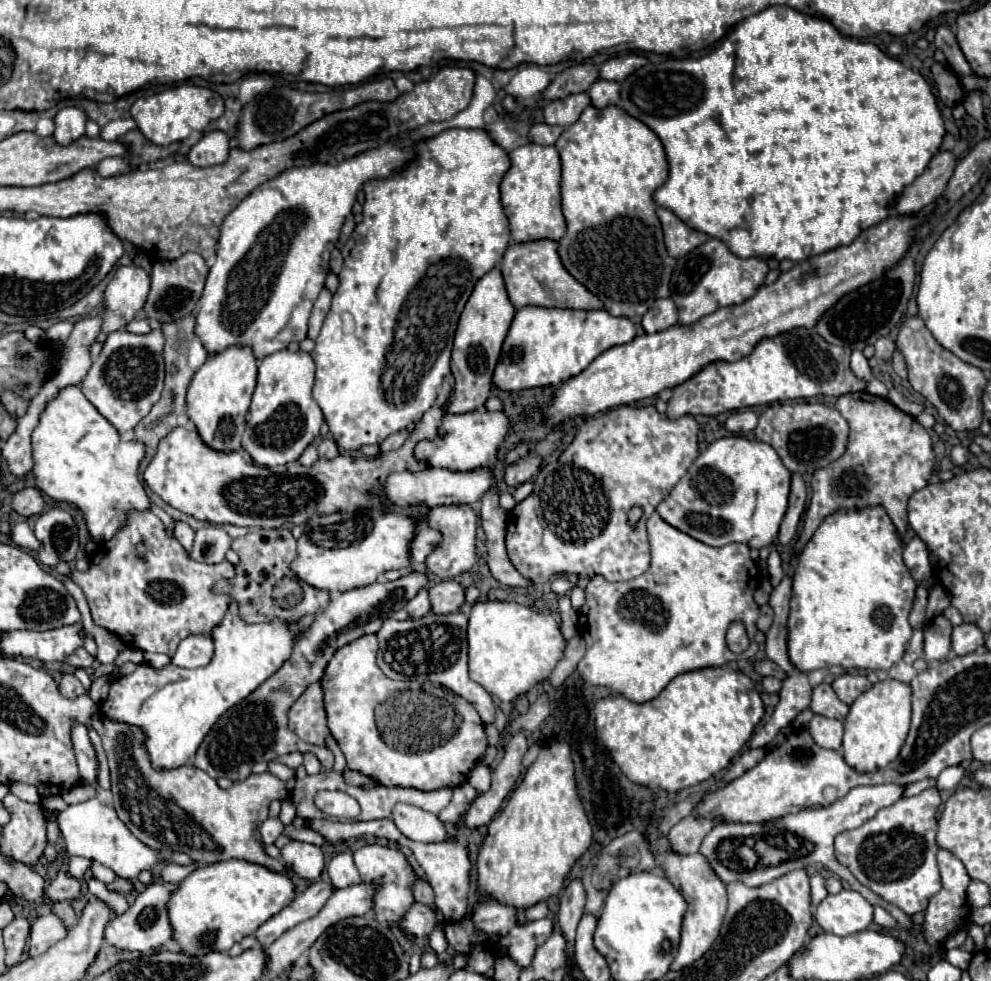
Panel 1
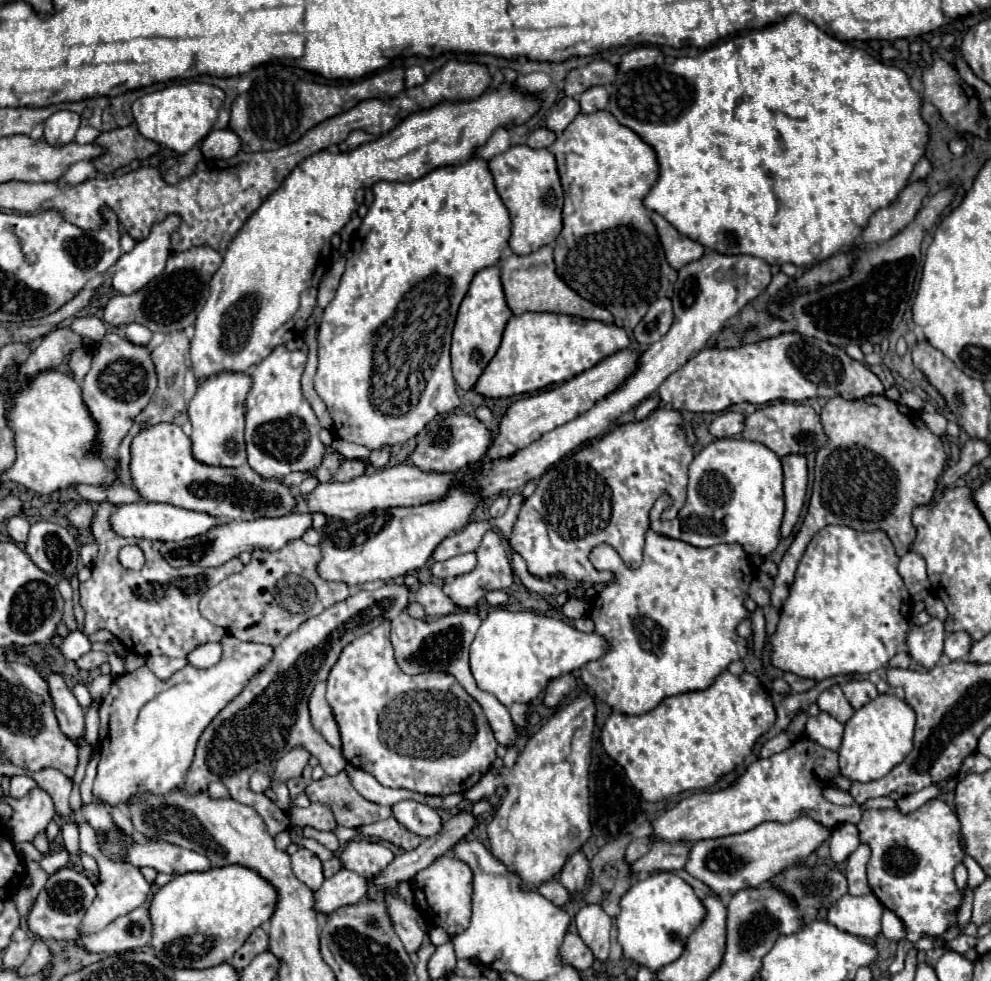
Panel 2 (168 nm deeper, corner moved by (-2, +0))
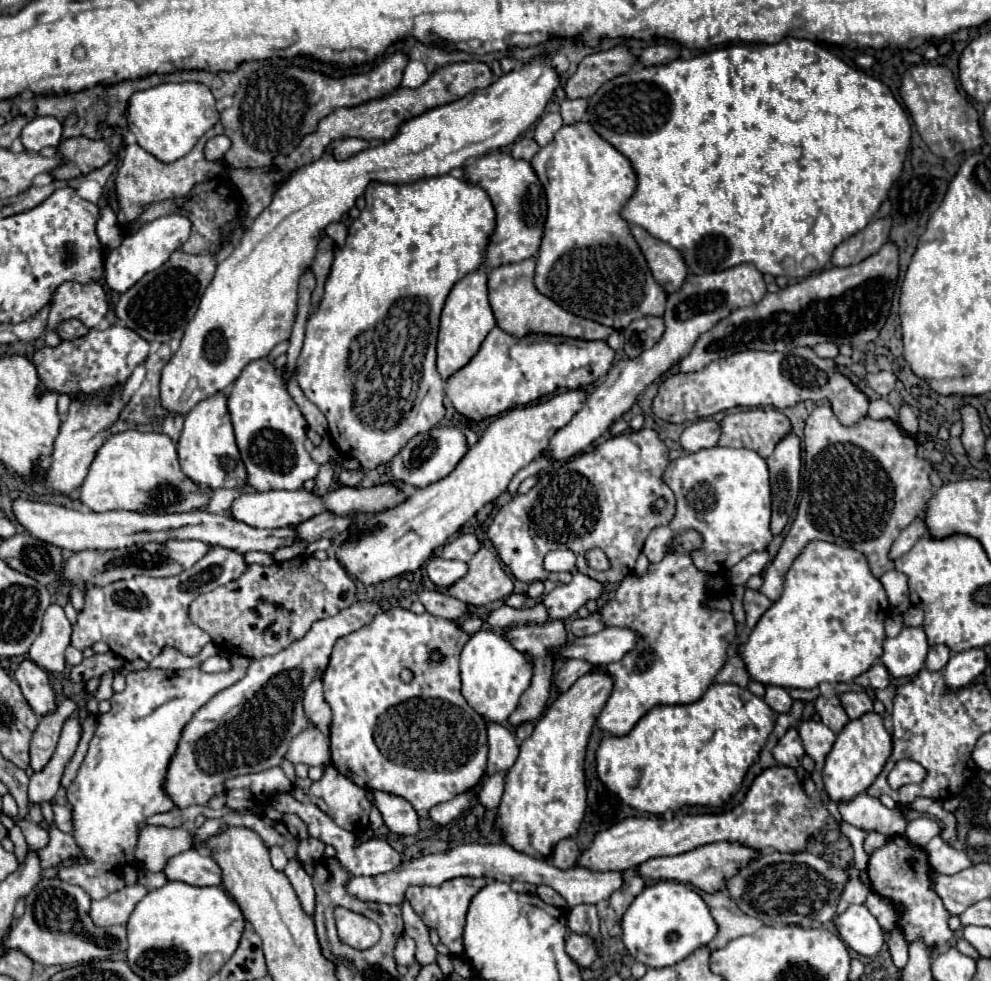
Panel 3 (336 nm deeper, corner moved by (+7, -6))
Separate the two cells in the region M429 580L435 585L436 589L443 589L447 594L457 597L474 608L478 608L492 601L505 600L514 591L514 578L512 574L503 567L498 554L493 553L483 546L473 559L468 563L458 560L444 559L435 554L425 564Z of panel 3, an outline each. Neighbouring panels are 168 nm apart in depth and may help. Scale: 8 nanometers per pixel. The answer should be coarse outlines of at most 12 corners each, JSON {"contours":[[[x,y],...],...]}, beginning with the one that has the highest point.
{"contours":[[[482,545],[447,594],[478,608],[514,591],[512,574]],[[435,554],[425,564],[436,589],[468,573],[468,563]]]}

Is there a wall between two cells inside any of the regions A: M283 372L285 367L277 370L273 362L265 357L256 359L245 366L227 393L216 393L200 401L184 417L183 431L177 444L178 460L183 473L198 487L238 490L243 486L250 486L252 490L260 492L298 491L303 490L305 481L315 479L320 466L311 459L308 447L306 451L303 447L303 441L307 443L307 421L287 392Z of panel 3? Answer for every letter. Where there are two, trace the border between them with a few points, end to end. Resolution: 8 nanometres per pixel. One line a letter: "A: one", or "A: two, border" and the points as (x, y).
A: two, border (226, 393), (226, 407), (239, 457), (247, 473), (248, 485)

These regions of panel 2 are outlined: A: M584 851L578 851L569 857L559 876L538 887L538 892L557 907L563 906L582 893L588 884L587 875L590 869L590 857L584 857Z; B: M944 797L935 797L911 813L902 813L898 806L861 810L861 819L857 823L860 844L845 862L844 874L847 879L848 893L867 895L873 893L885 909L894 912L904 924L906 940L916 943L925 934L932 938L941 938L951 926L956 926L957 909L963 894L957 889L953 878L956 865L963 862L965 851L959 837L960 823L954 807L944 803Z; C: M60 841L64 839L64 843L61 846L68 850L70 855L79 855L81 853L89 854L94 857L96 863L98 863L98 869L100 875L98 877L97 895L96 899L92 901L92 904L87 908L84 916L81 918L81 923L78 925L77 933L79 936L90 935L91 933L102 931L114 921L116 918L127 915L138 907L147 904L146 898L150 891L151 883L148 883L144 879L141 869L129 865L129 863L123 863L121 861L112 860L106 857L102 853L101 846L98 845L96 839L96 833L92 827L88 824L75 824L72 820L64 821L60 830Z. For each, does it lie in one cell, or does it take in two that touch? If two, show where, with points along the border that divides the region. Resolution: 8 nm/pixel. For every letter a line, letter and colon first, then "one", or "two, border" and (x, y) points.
A: two, border (558, 877), (559, 882), (576, 897)
B: two, border (861, 844), (868, 848), (865, 869), (867, 885), (871, 891)
C: two, border (77, 824), (78, 844), (82, 852)

